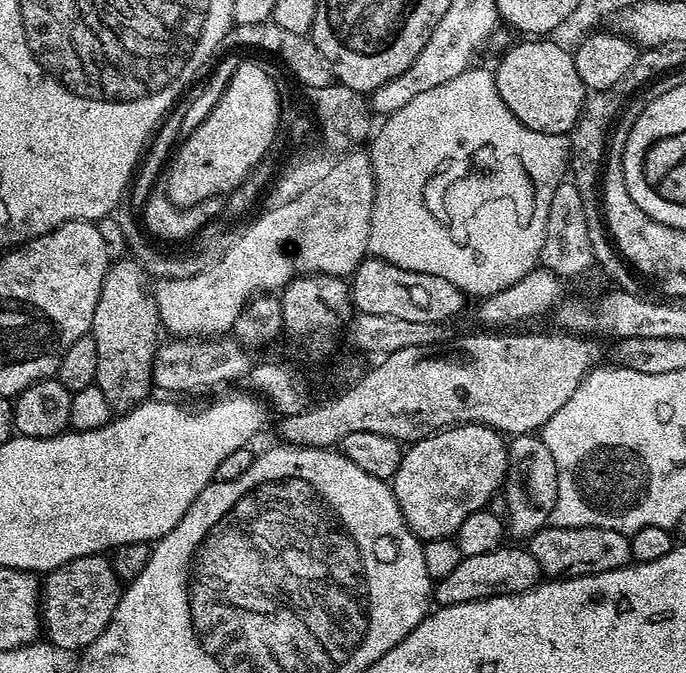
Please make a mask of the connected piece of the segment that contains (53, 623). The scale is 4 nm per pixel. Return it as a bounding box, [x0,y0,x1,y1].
[42,554,122,653]

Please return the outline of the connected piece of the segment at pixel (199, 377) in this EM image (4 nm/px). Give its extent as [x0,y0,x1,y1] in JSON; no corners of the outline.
[152,336,254,394]

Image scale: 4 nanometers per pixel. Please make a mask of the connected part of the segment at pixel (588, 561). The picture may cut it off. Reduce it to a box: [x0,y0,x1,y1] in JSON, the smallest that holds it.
[527,526,632,578]

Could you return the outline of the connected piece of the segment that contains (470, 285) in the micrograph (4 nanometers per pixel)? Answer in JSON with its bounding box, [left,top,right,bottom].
[368,66,570,298]

